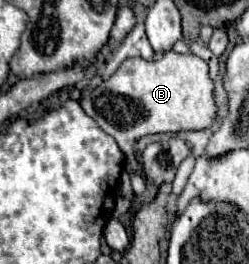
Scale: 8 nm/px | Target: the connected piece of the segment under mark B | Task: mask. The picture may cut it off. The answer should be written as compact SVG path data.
M173 50L165 52L161 60L143 60L143 58L129 58L125 60L117 72L103 80L95 90L91 90L89 96L79 100L81 108L85 110L87 116L91 116L101 130L105 130L109 136L115 138L115 142L121 146L121 150L127 156L127 174L139 174L139 164L137 164L137 154L133 150L133 144L143 138L145 134L155 134L155 132L181 132L181 130L201 130L209 128L211 122L217 118L215 116L215 102L213 102L213 82L209 80L207 64L191 54L177 54Z

